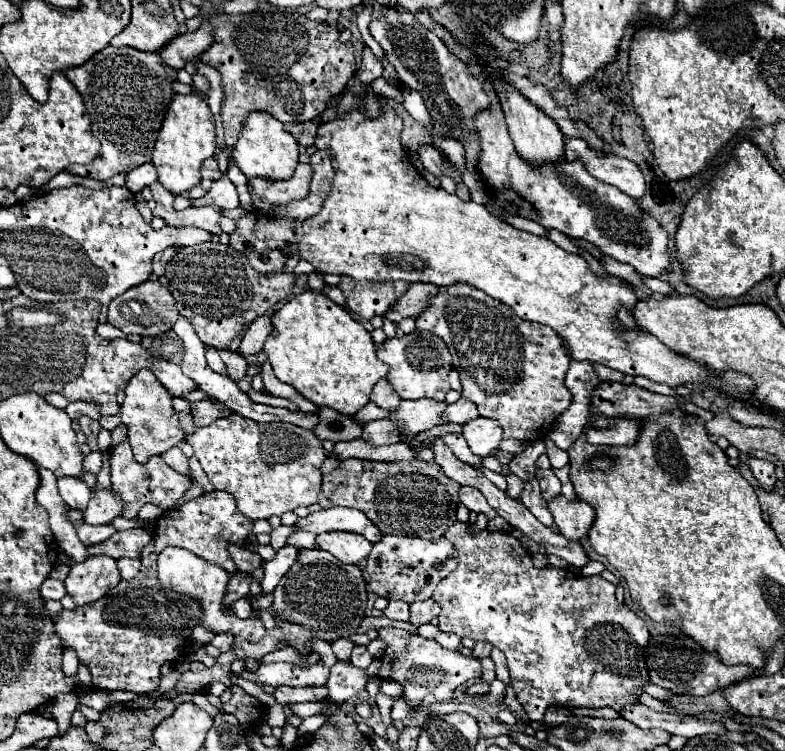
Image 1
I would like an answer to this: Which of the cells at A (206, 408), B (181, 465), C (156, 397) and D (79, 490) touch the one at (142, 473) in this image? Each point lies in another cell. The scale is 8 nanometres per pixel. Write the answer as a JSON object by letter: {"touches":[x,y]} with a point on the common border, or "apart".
{"A":"apart","B":{"touches":[171,467]},"C":{"touches":[135,458]},"D":"apart"}

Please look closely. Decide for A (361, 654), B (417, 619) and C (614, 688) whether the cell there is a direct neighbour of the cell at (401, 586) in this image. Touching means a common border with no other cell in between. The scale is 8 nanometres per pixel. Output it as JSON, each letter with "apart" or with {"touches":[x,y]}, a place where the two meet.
{"A":"apart","B":{"touches":[420,600]},"C":{"touches":[453,569]}}

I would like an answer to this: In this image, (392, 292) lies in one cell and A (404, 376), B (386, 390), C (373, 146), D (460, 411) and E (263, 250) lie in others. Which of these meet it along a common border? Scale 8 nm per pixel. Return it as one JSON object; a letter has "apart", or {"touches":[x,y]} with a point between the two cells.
{"A":"apart","B":"apart","C":{"touches":[375,280]},"D":"apart","E":"apart"}

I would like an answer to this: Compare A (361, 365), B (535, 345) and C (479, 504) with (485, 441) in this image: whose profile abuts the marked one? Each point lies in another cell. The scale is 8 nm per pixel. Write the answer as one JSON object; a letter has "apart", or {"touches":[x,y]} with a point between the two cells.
{"A":"apart","B":{"touches":[495,420]},"C":"apart"}

